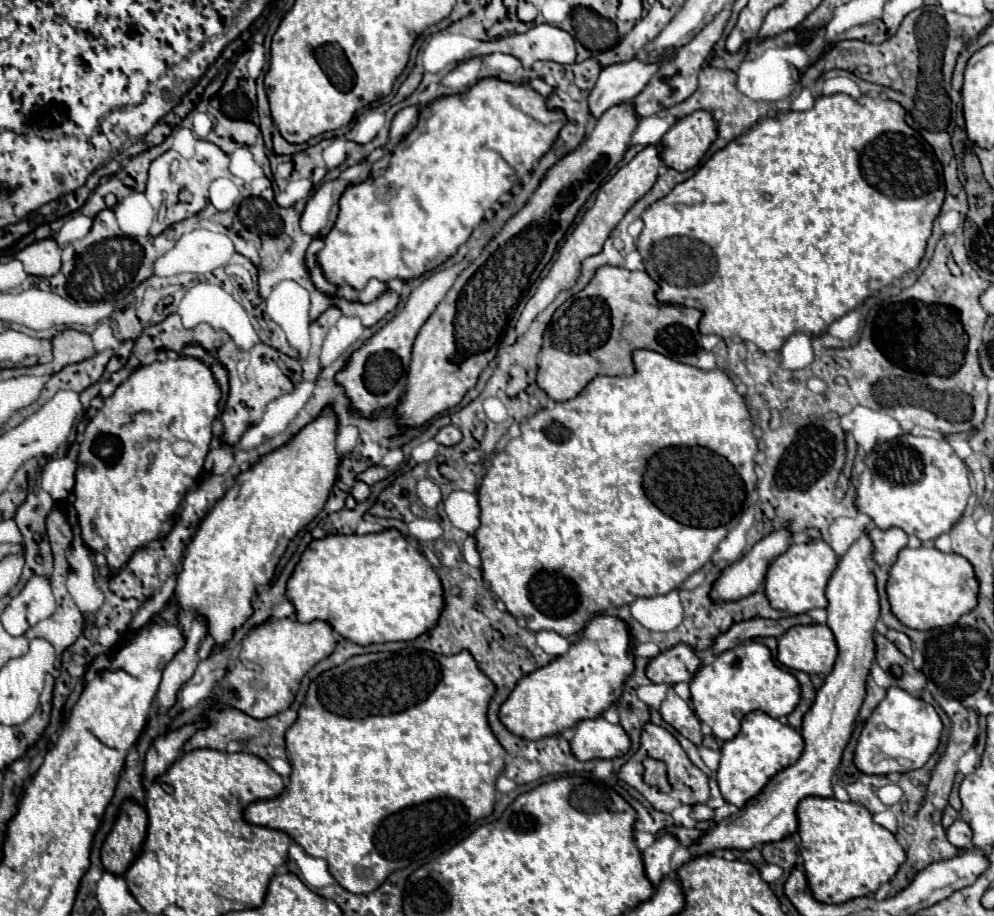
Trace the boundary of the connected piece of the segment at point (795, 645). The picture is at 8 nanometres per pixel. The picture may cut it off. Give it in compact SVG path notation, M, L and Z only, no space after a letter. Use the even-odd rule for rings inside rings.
M808 624L790 628L784 636L778 638L778 662L790 670L802 670L806 674L828 674L834 666L838 648L834 642L834 634L828 626Z

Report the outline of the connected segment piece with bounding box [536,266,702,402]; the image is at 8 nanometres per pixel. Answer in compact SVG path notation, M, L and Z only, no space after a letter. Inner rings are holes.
M602 266L596 270L594 278L584 290L570 296L552 316L550 326L544 332L544 344L538 360L536 384L556 402L566 402L574 398L592 378L604 376L622 376L632 374L632 352L638 348L654 350L668 358L674 358L682 364L696 366L698 354L702 352L702 334L698 332L698 320L702 312L696 308L660 304L656 302L654 292L658 290L656 282L648 278L645 271L630 271L618 266Z

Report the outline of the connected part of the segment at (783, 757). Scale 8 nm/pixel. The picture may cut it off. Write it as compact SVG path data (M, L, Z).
M764 712L746 714L740 732L732 740L728 740L720 750L722 758L716 772L716 780L724 800L742 808L768 784L768 780L774 774L794 764L802 754L802 750L804 750L804 740L800 732L794 730L792 726L782 724L780 720L770 718Z

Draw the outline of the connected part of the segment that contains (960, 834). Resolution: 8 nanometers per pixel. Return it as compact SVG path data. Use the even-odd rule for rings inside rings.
M954 820L948 828L948 840L958 848L968 850L972 846L972 828L964 820Z

